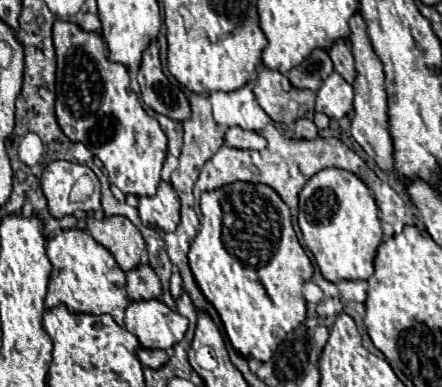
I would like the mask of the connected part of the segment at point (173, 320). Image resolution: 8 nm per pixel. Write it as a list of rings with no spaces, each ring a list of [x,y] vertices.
[[[155,298],[153,300],[137,300],[137,302],[131,302],[125,310],[125,326],[131,334],[135,334],[139,338],[143,348],[169,350],[187,332],[187,318],[183,318],[179,312],[173,312],[171,308],[167,308],[161,300],[155,300]]]

